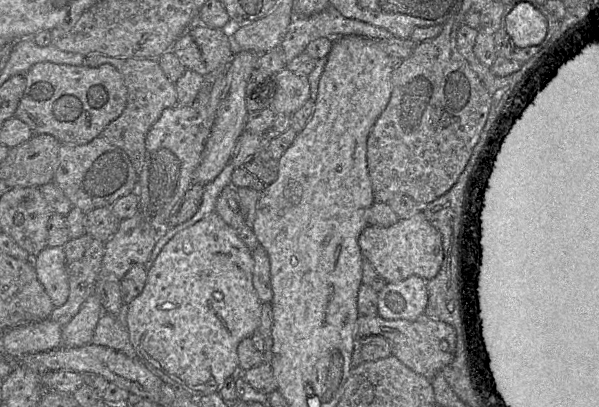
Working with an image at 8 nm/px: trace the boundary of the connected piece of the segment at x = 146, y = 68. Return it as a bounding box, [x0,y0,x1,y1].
[85,53,177,174]

